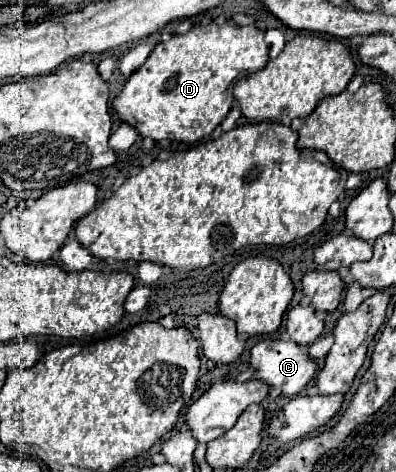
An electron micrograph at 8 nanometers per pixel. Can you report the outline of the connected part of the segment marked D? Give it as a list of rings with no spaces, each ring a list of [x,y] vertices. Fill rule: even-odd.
[[[208,23],[208,25],[196,25],[184,35],[172,35],[168,41],[162,41],[156,45],[156,49],[150,53],[146,63],[134,71],[122,93],[114,99],[112,107],[120,115],[124,123],[130,123],[142,137],[152,137],[154,141],[162,139],[174,139],[174,141],[186,141],[196,143],[202,137],[208,137],[228,115],[234,95],[232,87],[236,79],[254,73],[262,69],[268,63],[268,45],[264,43],[264,31],[252,25],[236,25],[236,23]]]

